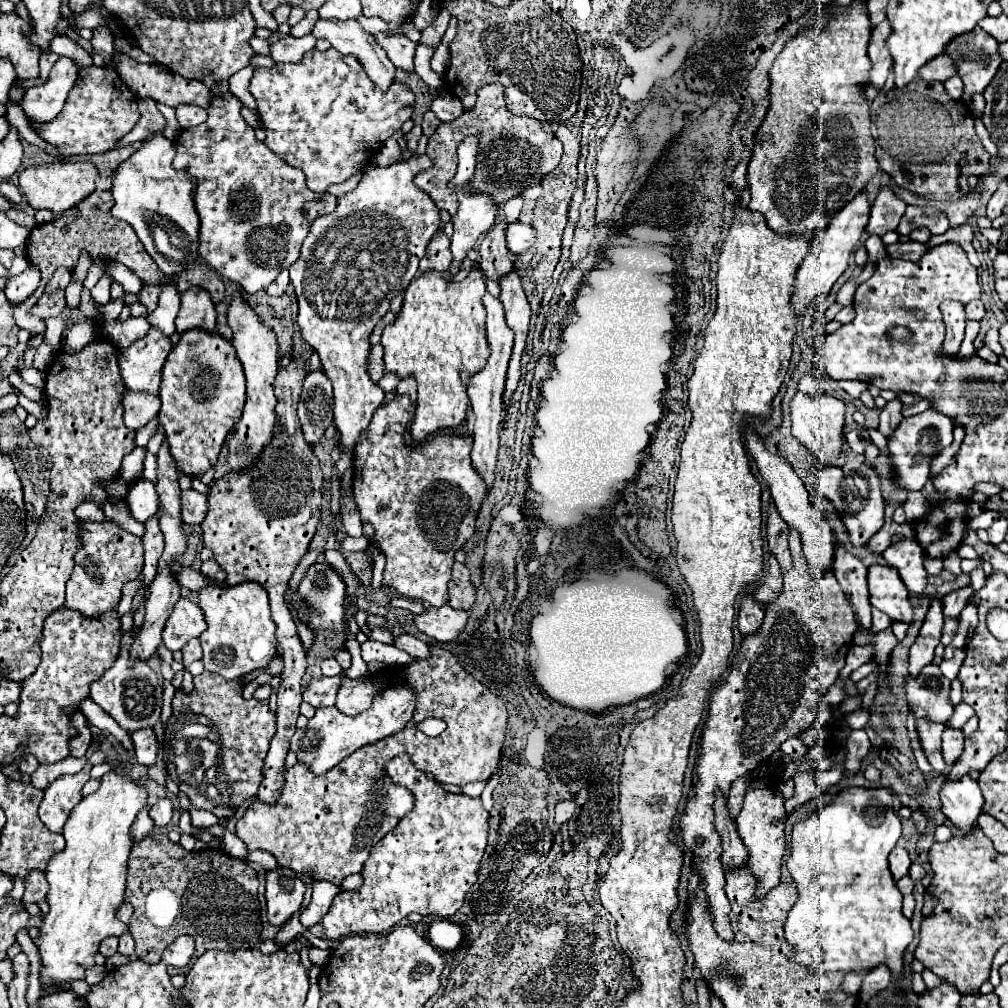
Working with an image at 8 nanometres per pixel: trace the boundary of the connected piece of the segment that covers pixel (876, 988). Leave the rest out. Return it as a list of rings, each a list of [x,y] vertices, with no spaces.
[[[885,964],[878,965],[864,978],[860,989],[860,1002],[867,1004],[874,995],[890,987],[893,984],[893,976]]]

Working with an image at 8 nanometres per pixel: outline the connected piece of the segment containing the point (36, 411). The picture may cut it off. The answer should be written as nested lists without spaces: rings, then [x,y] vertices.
[[[22,393],[18,395],[18,403],[20,403],[28,413],[32,413],[36,419],[44,419],[44,417],[46,417],[46,405],[34,403],[34,401],[30,401],[28,397],[24,397]]]

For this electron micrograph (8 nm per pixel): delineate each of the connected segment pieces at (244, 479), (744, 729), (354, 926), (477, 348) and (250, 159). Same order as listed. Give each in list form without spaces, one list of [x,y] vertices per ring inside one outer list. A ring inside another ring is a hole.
[[[294,359],[286,369],[280,367],[274,391],[276,391],[276,427],[272,443],[260,455],[260,461],[254,469],[236,475],[220,477],[208,493],[208,515],[202,527],[202,541],[214,553],[214,561],[226,571],[226,583],[238,585],[244,581],[258,581],[270,597],[272,621],[276,623],[276,639],[278,651],[284,659],[284,671],[280,673],[280,689],[278,689],[278,731],[270,743],[268,755],[264,759],[264,781],[258,789],[258,799],[266,803],[274,803],[282,783],[284,783],[284,757],[288,753],[290,737],[296,731],[298,707],[302,703],[302,675],[306,671],[306,653],[298,639],[296,625],[290,617],[288,603],[284,599],[288,581],[308,551],[308,543],[316,531],[320,521],[320,505],[322,505],[322,471],[318,459],[304,443],[304,433],[300,431],[300,421],[296,415],[300,389],[306,377],[304,363],[296,363]],[[255,499],[266,499],[262,505],[256,505]]]
[[[790,529],[790,551],[792,551],[792,569],[782,573],[782,579],[784,579],[782,593],[772,603],[764,605],[766,613],[764,613],[764,623],[760,631],[756,631],[756,635],[746,635],[742,639],[742,645],[732,659],[730,673],[726,675],[724,683],[712,691],[710,713],[704,725],[704,735],[702,735],[702,755],[696,769],[698,783],[694,785],[692,797],[686,803],[686,813],[680,817],[678,837],[694,853],[696,869],[706,881],[706,895],[710,899],[710,907],[714,915],[714,929],[722,939],[728,939],[728,941],[734,939],[734,933],[728,921],[730,901],[724,893],[724,869],[720,863],[720,835],[716,835],[716,829],[714,829],[714,807],[712,807],[714,791],[722,789],[722,793],[728,795],[732,781],[756,769],[760,763],[768,761],[770,755],[786,739],[798,737],[804,729],[810,729],[814,725],[820,697],[838,679],[840,669],[846,663],[846,653],[854,645],[852,637],[856,633],[856,617],[854,617],[852,605],[848,603],[848,599],[844,597],[844,591],[836,583],[834,573],[826,571],[826,575],[822,575],[820,579],[812,579],[812,575],[808,575],[808,563],[800,547],[800,537],[792,529]],[[776,637],[784,637],[784,643],[788,645],[774,647],[772,641],[776,641]]]
[[[408,755],[394,757],[386,765],[386,771],[394,783],[408,787],[416,795],[416,803],[414,809],[398,821],[396,829],[372,847],[360,871],[362,885],[354,891],[340,891],[334,897],[330,911],[322,917],[324,933],[330,941],[340,941],[356,933],[384,933],[398,925],[412,911],[420,915],[436,915],[440,919],[450,919],[462,907],[466,891],[476,883],[476,871],[488,835],[488,811],[482,807],[480,799],[472,799],[462,793],[448,793],[438,781],[426,779],[426,775],[412,765]]]
[[[474,265],[470,275],[460,283],[448,283],[438,271],[420,273],[420,277],[414,279],[404,293],[404,305],[398,317],[394,319],[394,323],[384,327],[382,333],[384,365],[386,365],[384,369],[398,373],[402,379],[414,375],[418,383],[418,403],[410,427],[410,433],[416,441],[424,441],[428,433],[434,433],[438,429],[460,425],[468,411],[468,395],[466,395],[468,379],[472,373],[480,371],[486,365],[486,359],[490,355],[484,333],[484,317],[486,317],[482,305],[484,293],[486,293],[486,277],[482,275],[478,265]]]
[[[212,93],[212,107],[208,107],[206,123],[194,129],[182,129],[176,137],[176,157],[172,165],[198,179],[194,203],[200,217],[200,257],[224,279],[242,285],[246,293],[256,293],[266,289],[282,269],[296,263],[312,221],[324,213],[332,213],[338,199],[330,193],[310,191],[300,169],[284,163],[284,159],[254,137],[254,129],[240,115],[240,107],[242,103],[234,93]]]

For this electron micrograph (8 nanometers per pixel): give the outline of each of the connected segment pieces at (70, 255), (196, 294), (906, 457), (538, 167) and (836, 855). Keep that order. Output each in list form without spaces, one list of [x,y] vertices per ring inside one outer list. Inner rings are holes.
[[[98,177],[96,179],[96,188],[94,193],[90,193],[86,199],[82,199],[78,203],[78,215],[74,217],[58,217],[50,223],[44,225],[36,225],[28,237],[26,249],[28,249],[28,261],[36,263],[40,267],[42,273],[42,281],[40,287],[24,301],[24,303],[16,303],[14,307],[14,319],[16,325],[20,329],[26,329],[32,336],[43,334],[46,330],[45,321],[32,317],[30,309],[32,305],[40,299],[40,295],[44,293],[44,287],[50,281],[50,269],[56,269],[58,265],[64,265],[68,269],[76,267],[78,261],[78,253],[80,249],[86,249],[92,257],[100,257],[100,259],[108,259],[108,261],[120,261],[124,263],[132,273],[136,273],[142,281],[142,285],[160,285],[164,281],[164,273],[156,267],[156,263],[152,263],[152,259],[148,259],[148,253],[144,251],[144,245],[140,243],[140,239],[136,239],[136,233],[132,231],[132,227],[128,227],[128,223],[118,221],[110,215],[110,207],[112,207],[112,195],[110,189],[112,186],[112,179],[110,177]]]
[[[190,287],[180,293],[180,311],[176,317],[176,331],[184,333],[188,329],[200,327],[206,331],[214,331],[216,327],[216,311],[210,295],[202,287]]]
[[[928,409],[924,413],[912,415],[902,419],[902,423],[898,425],[898,429],[894,431],[894,435],[888,439],[888,449],[892,455],[892,465],[896,469],[896,479],[898,485],[902,489],[908,491],[920,491],[928,479],[928,467],[930,461],[946,447],[952,443],[952,419],[948,419],[948,415],[936,411],[936,409]]]
[[[484,85],[478,91],[478,101],[470,111],[464,111],[458,119],[450,123],[440,123],[434,135],[428,141],[426,155],[432,159],[432,167],[420,171],[414,177],[414,183],[432,197],[438,209],[446,209],[450,215],[456,213],[458,203],[452,189],[446,183],[454,177],[456,171],[456,147],[458,143],[468,137],[480,137],[480,153],[476,163],[476,175],[472,179],[472,187],[482,193],[490,193],[496,203],[504,203],[510,197],[520,195],[526,187],[536,185],[546,173],[556,169],[562,157],[562,143],[552,135],[552,131],[532,117],[512,115],[504,103],[504,85]],[[498,137],[512,137],[512,139],[498,139]]]
[[[846,787],[820,811],[798,821],[792,831],[792,855],[786,861],[792,879],[796,881],[798,901],[786,919],[786,939],[796,947],[792,961],[812,969],[826,971],[862,971],[886,963],[894,975],[902,973],[902,955],[912,941],[910,921],[902,915],[902,893],[888,869],[888,853],[900,839],[902,823],[894,809],[894,793],[890,787],[866,789]]]

